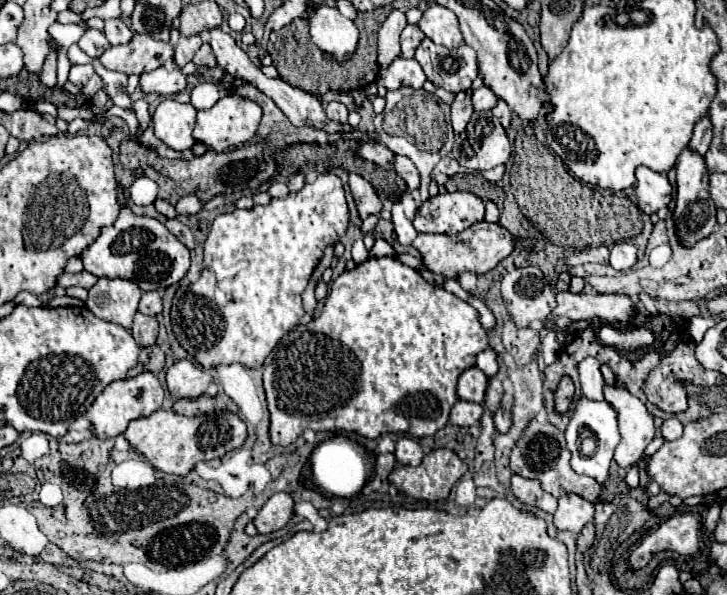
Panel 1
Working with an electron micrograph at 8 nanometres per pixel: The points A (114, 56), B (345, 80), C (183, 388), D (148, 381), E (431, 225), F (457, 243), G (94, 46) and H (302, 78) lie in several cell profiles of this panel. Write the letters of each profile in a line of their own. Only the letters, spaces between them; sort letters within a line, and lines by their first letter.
A
B H
C
D
E
F
G

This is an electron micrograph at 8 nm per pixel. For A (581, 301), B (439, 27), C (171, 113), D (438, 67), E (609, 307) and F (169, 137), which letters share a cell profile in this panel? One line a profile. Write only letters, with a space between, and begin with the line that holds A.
A E
B
C F
D

